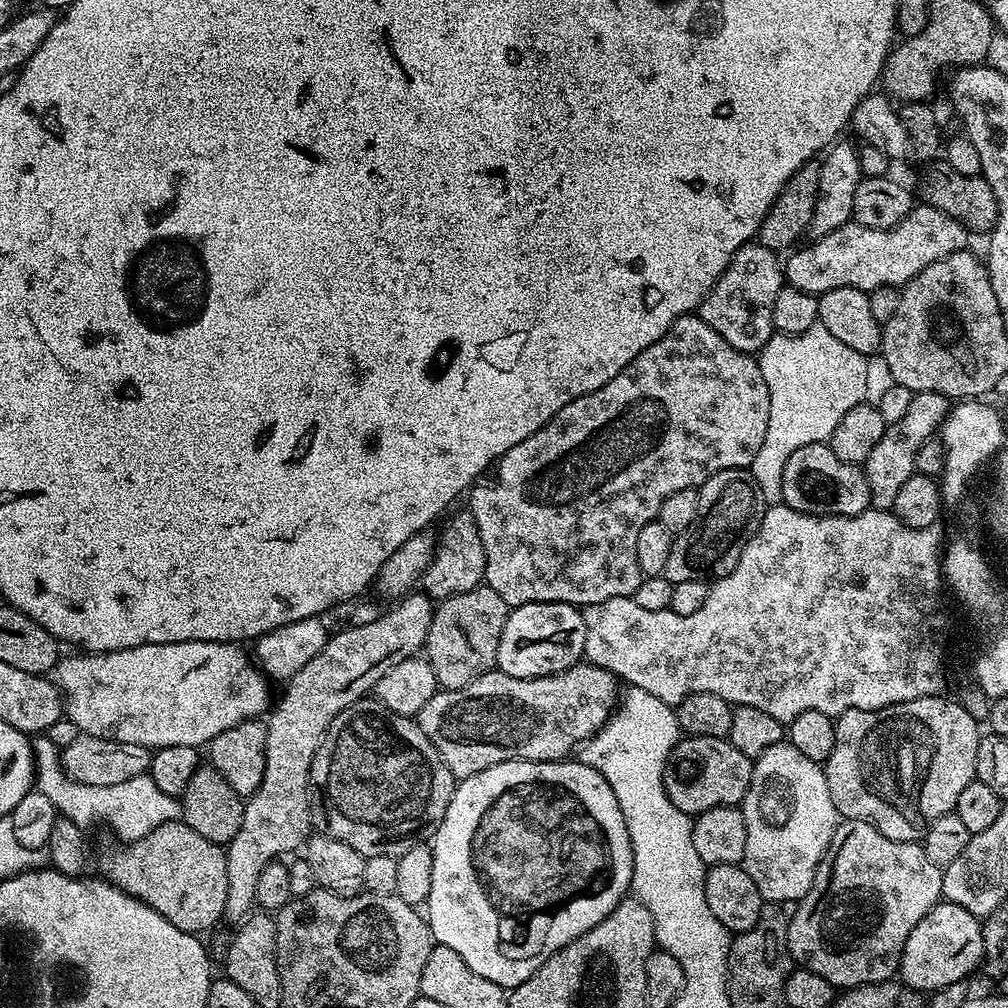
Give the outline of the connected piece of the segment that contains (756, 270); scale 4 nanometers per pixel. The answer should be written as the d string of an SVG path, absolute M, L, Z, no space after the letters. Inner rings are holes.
M759 242L744 244L734 254L734 258L730 258L726 270L700 303L700 320L706 322L706 326L718 330L718 334L722 334L722 338L726 338L734 350L758 354L774 334L774 302L786 284L781 257L776 256L779 255L773 249Z

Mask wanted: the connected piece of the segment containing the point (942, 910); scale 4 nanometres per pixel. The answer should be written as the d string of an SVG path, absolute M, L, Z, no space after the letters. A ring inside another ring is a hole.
M941 902L928 911L926 918L922 918L922 922L914 926L914 930L910 930L910 938L906 938L906 946L902 950L898 976L916 992L931 994L942 986L950 986L959 980L968 980L971 972L981 967L983 958L981 921L974 914L970 914L970 910L962 910L962 906Z

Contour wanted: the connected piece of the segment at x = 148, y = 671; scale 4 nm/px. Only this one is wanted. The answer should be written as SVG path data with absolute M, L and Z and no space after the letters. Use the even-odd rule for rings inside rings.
M178 642L177 644L147 644L146 646L134 646L123 648L117 652L98 652L95 654L76 654L80 656L65 655L56 664L54 669L54 683L64 698L64 711L67 719L78 726L81 734L94 738L106 738L118 742L134 742L134 746L146 746L150 750L165 748L166 746L190 746L200 748L206 746L222 730L230 730L232 726L238 726L243 720L254 720L261 715L260 711L268 704L268 684L263 672L254 663L253 657L243 652L243 647L236 644L219 644L218 642Z

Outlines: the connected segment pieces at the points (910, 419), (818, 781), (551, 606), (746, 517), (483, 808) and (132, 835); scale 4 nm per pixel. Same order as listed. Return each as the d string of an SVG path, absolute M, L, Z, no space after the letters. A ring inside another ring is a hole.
M918 392L913 395L904 417L885 427L882 438L862 466L864 477L870 486L871 507L890 510L894 506L894 498L898 495L899 488L906 482L906 478L910 478L916 471L918 450L922 450L925 442L933 439L944 427L944 419L948 417L949 411L950 401L947 396Z
M790 742L770 746L755 757L742 811L746 818L746 854L742 861L746 874L765 901L800 901L814 882L818 862L822 862L838 823L823 767L794 750Z
M538 602L509 611L498 642L496 668L514 678L538 678L558 674L585 659L586 622L575 604Z
M746 468L722 470L700 485L698 491L698 518L673 539L670 559L666 562L663 576L674 585L695 580L715 582L733 572L738 558L742 558L742 550L746 550L746 542L754 538L770 507L762 490L758 490L754 474Z
M572 758L498 762L498 766L490 766L478 774L463 777L450 798L450 806L446 806L442 822L436 825L430 843L434 854L434 882L430 882L426 919L433 941L442 946L450 946L450 950L455 950L462 962L466 962L466 966L474 970L474 974L482 974L482 978L498 982L498 986L505 990L526 982L526 978L530 978L530 974L534 974L534 970L538 970L538 966L542 966L542 962L546 962L550 954L562 950L562 946L574 942L574 938L598 926L598 922L606 919L621 900L629 895L632 887L632 843L626 830L622 806L618 806L618 798L614 798L610 782L602 778L597 768L591 768Z
M46 734L35 735L32 739L32 757L36 766L35 789L45 794L59 815L70 818L76 825L90 828L95 820L108 824L123 843L141 840L158 826L180 820L183 815L181 803L165 794L155 785L148 773L118 782L115 786L93 786L80 783L64 772L60 750Z

